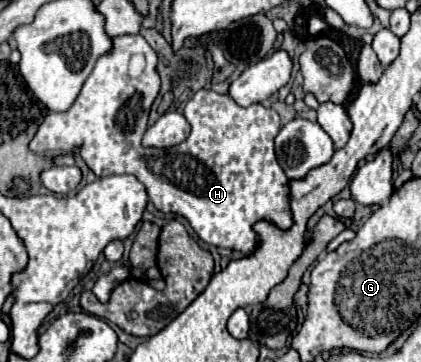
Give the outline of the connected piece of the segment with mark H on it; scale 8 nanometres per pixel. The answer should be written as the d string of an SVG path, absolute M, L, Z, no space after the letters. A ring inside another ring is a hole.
M116 36L112 54L98 58L92 74L84 82L82 92L68 112L54 112L44 118L36 136L30 142L30 150L34 154L56 154L56 152L78 152L86 166L96 176L110 174L134 174L144 186L150 202L164 214L184 216L194 232L212 246L222 246L230 250L238 250L242 254L252 252L256 244L256 236L252 234L252 224L256 220L272 220L280 228L292 226L290 208L288 208L288 178L274 154L274 138L280 130L280 116L272 108L264 108L260 104L252 104L248 108L238 106L228 94L216 94L208 90L196 92L188 100L183 115L190 122L192 132L188 140L174 146L174 154L166 154L160 148L144 148L142 136L148 128L150 106L160 92L160 76L156 70L158 56L148 46L148 42L138 36ZM140 54L144 58L144 66L140 72L130 72L132 58Z

